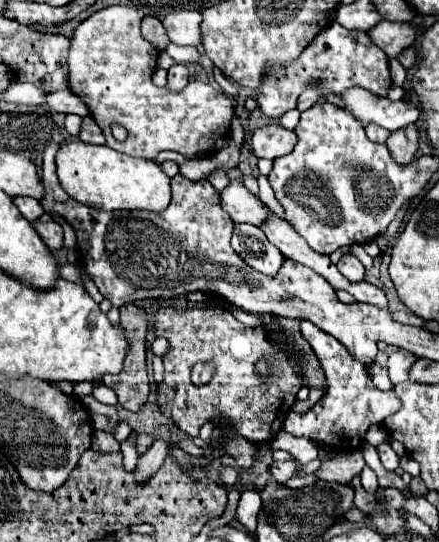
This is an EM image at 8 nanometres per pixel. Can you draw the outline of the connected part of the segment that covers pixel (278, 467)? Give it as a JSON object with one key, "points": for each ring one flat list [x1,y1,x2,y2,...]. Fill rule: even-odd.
{"points":[[285,461,285,463,273,463,271,465,271,473,277,481,285,483,293,477,297,477,301,473,301,463,299,461]]}

